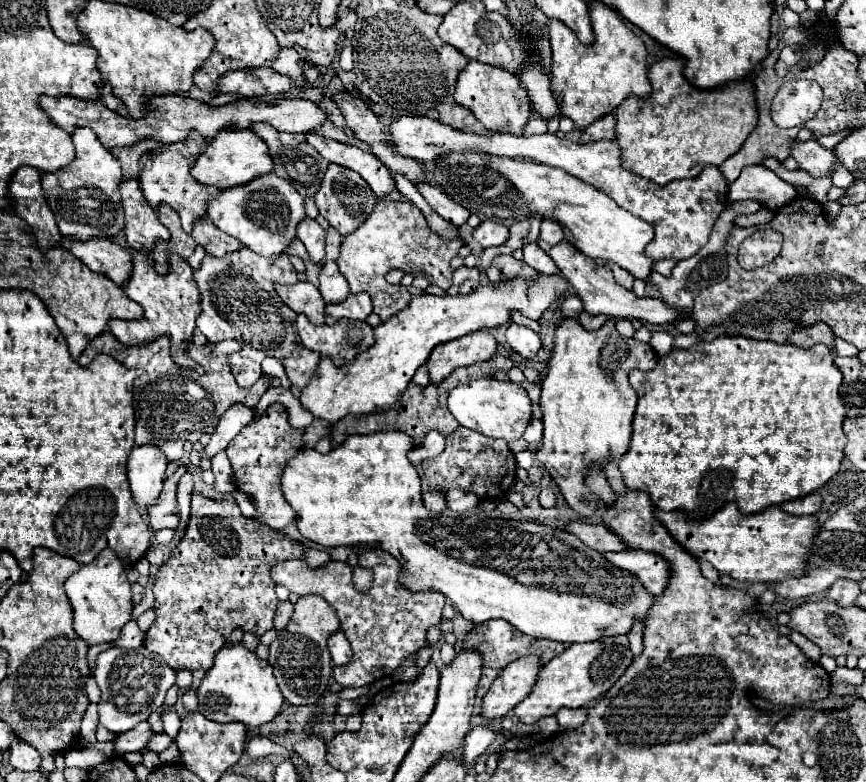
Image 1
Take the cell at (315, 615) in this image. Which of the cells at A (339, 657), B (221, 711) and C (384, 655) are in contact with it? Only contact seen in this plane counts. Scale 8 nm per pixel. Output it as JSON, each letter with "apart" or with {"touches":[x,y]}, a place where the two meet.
{"A":{"touches":[327,645]},"B":{"touches":[276,680]},"C":{"touches":[327,602]}}

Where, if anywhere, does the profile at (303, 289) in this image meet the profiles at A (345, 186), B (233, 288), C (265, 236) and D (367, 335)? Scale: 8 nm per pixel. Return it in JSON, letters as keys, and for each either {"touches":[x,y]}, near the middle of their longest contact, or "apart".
{"A":"apart","B":{"touches":[279,295]},"C":"apart","D":{"touches":[309,319]}}

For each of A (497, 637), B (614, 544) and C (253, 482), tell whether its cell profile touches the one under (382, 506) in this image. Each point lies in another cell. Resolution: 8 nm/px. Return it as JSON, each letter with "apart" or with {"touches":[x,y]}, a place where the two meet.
{"A":{"touches":[523,632]},"B":{"touches":[581,540]},"C":{"touches":[281,487]}}

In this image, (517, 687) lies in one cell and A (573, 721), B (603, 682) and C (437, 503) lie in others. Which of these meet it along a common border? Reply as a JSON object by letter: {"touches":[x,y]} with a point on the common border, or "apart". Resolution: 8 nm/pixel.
{"A":"apart","B":{"touches":[531,689]},"C":"apart"}

